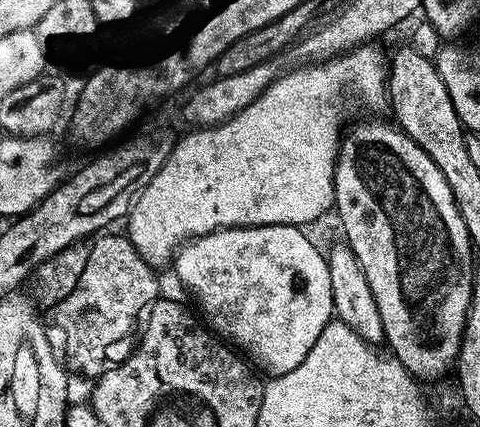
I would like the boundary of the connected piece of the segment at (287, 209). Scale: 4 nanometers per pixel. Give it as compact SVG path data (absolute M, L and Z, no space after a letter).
M374 43L358 45L351 49L349 53L341 53L340 56L332 58L331 61L291 69L283 73L281 77L277 77L254 102L248 107L244 107L244 111L240 111L232 119L207 129L195 128L179 145L175 144L171 148L166 162L162 165L162 170L152 179L152 183L148 183L148 187L144 187L144 191L138 197L138 202L130 210L128 236L140 256L152 266L169 266L178 250L186 242L192 241L196 237L214 233L217 229L246 229L250 225L297 225L306 227L309 221L324 216L328 211L331 212L334 203L334 165L338 161L338 146L344 133L343 126L338 126L342 121L342 104L346 101L346 97L342 93L347 93L350 97L362 97L363 103L370 109L378 109L381 105L385 106L388 101L388 57L387 54L382 54L376 46L377 44Z

